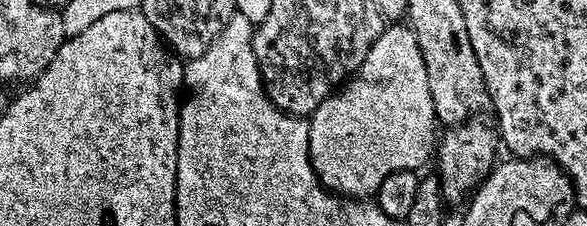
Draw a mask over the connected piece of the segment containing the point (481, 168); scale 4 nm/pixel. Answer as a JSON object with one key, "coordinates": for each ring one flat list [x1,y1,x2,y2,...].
{"coordinates":[[471,119,462,122,461,125,452,125,445,130,446,134,439,136,436,141,436,161,438,157,437,176,442,183,443,202,458,207,473,194,474,190,482,184,482,180,488,176,490,170,496,164,499,156,500,137,495,126,490,125,486,119]]}

